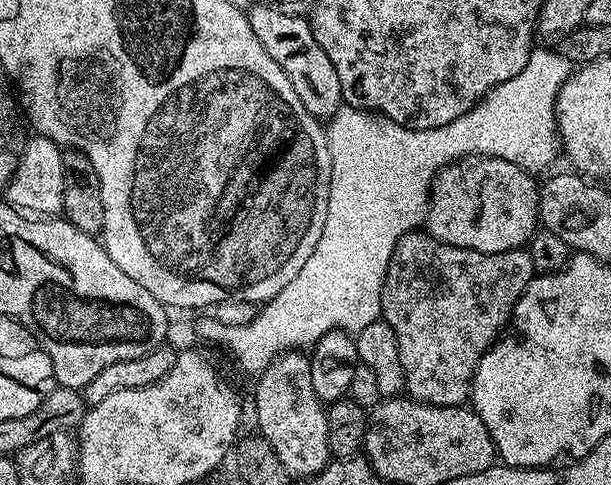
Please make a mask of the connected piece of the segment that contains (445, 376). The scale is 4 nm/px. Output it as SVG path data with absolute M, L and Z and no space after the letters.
M424 231L402 235L386 267L380 312L398 335L407 396L424 405L464 405L482 355L509 328L516 300L535 273L527 248L483 253L442 245Z

